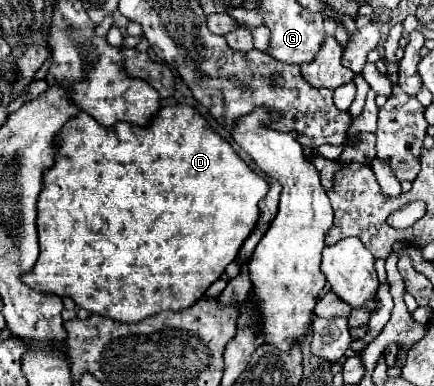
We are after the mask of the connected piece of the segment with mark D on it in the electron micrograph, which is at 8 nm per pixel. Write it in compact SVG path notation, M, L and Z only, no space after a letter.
M186 104L164 106L148 128L140 128L130 122L118 122L106 128L98 124L90 114L80 112L78 118L62 126L62 130L56 134L54 144L58 148L54 166L44 176L44 192L38 200L40 256L34 268L26 274L26 278L22 278L22 282L26 282L36 292L52 292L58 296L68 296L76 302L78 308L84 308L92 314L102 314L118 322L140 322L164 310L180 312L196 304L206 294L206 290L220 278L226 266L232 260L236 260L244 240L250 236L250 232L254 230L258 222L258 216L260 216L258 202L268 192L266 180L258 176L256 172L252 172L252 168L246 162L242 162L242 158L234 152L234 148L210 128L210 124L202 118L202 114L196 108L186 106Z

